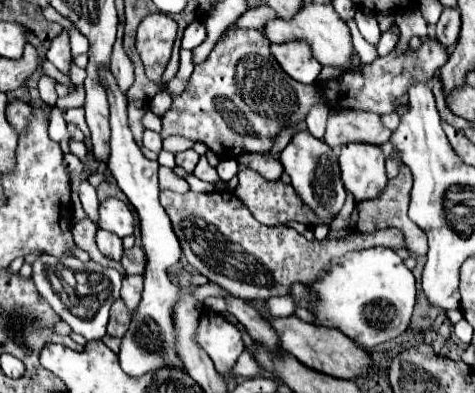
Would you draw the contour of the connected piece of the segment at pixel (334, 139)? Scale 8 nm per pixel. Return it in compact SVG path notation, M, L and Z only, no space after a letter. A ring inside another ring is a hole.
M330 110L324 142L336 150L344 144L384 144L390 138L390 130L382 124L378 114L370 112L334 112Z

